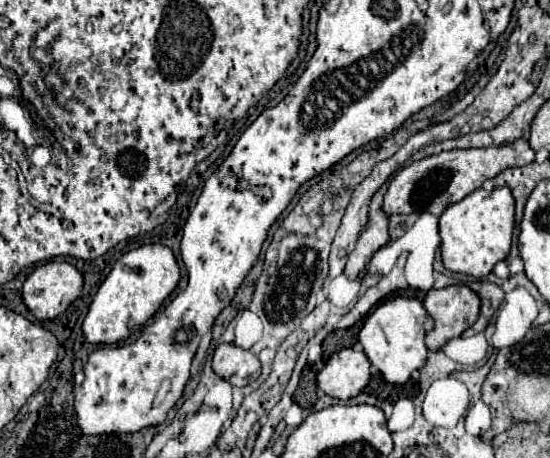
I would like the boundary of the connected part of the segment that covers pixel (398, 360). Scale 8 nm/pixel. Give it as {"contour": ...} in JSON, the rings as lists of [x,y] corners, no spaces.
{"contour":[[[394,298],[382,302],[364,322],[358,340],[372,366],[380,370],[386,382],[406,384],[414,370],[420,370],[426,362],[428,350],[424,346],[424,336],[432,330],[434,322],[420,300],[416,298]]]}

